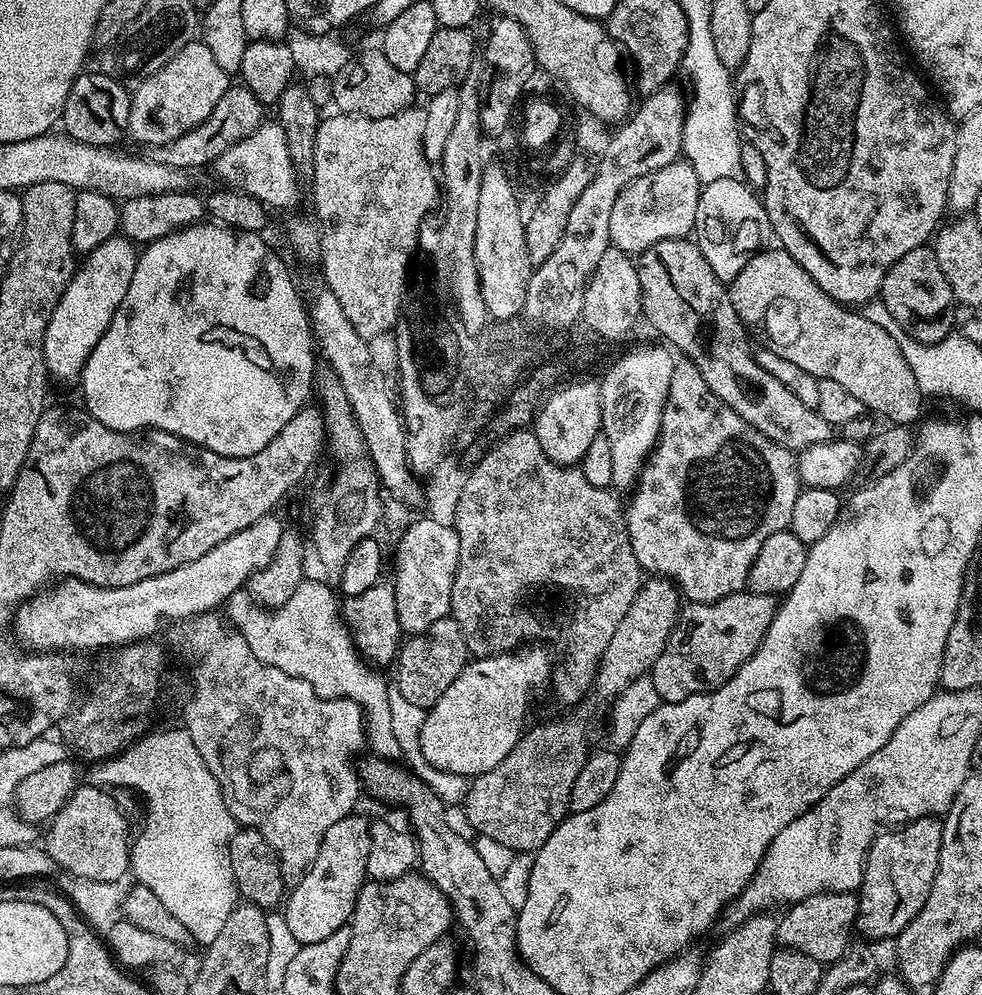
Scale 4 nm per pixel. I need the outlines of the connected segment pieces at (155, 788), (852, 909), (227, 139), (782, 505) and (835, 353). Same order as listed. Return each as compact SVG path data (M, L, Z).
M182 726L168 728L165 732L151 732L141 737L132 747L125 749L119 756L113 756L101 763L96 772L95 783L100 786L121 784L124 788L133 788L144 795L148 803L148 821L140 832L140 837L130 844L130 872L135 883L144 884L162 901L162 906L190 930L193 941L206 946L222 934L222 926L226 926L226 918L230 918L238 903L238 893L234 874L230 866L228 847L232 837L238 831L235 818L224 801L222 790L206 770L206 762L202 762L202 754L198 754L198 746L194 746L194 738Z
M819 892L817 896L811 896L810 898L806 898L805 900L803 900L802 902L798 904L791 905L791 907L789 907L787 911L785 912L788 912L788 913L785 914L784 920L782 916L782 919L779 921L779 924L778 924L778 940L779 940L779 943L783 945L783 947L793 948L794 950L798 950L802 954L810 954L810 958L814 958L815 960L818 961L818 963L825 966L830 965L830 964L835 964L845 959L844 951L847 950L848 943L850 943L852 940L852 932L854 936L854 929L857 927L857 924L858 924L858 900L857 900L857 897L853 895L853 893Z
M243 86L229 87L206 122L198 125L194 130L188 131L182 138L153 149L150 158L156 163L178 169L200 170L203 169L202 166L213 165L224 155L227 155L232 147L253 134L254 130L265 123L264 112L266 112L266 106L248 88Z
M680 358L677 359L672 371L668 400L664 403L664 413L662 414L660 439L652 449L650 460L645 465L645 470L640 473L640 479L634 485L634 491L631 493L631 495L633 494L632 501L626 504L630 546L634 546L634 558L638 558L641 569L653 577L671 580L676 585L681 597L692 604L712 604L715 600L721 600L735 592L745 591L748 587L750 565L754 562L754 558L758 558L758 550L762 550L766 538L785 531L790 522L790 514L794 514L794 502L798 502L798 494L802 490L800 475L796 469L797 457L782 446L770 442L770 438L758 434L758 430L754 430L754 426L742 422L742 418L738 418L738 414L734 414L734 410L730 410L730 406L723 404L709 390L702 374L693 366L691 360Z
M770 248L756 253L730 282L728 289L739 320L755 337L762 336L766 340L764 346L767 351L778 354L819 381L839 383L858 402L862 402L865 409L874 410L872 412L875 415L882 414L893 425L913 425L912 422L920 414L924 395L914 382L913 371L903 357L902 350L895 345L894 338L882 326L875 325L863 316L863 313L830 299L789 252L781 248Z

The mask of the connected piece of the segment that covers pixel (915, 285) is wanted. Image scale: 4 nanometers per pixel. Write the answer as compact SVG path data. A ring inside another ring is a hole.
M932 246L910 250L910 254L902 254L898 262L888 267L888 273L883 278L880 302L902 326L902 330L906 330L906 334L918 342L933 344L953 335L951 322L944 320L948 316L947 309L954 304L952 290L946 276L939 269L938 258Z

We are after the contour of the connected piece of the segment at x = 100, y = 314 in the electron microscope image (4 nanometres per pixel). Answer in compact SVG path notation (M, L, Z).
M123 234L111 236L98 250L83 257L50 318L50 326L46 326L44 357L53 381L75 381L83 373L90 354L122 306L130 282L134 282L137 259L137 245Z

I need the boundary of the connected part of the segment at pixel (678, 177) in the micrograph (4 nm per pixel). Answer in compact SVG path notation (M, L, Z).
M677 162L638 178L621 194L618 202L614 202L614 211L610 214L611 247L627 254L639 254L663 240L685 239L696 226L701 187L698 174L694 174L687 162Z

